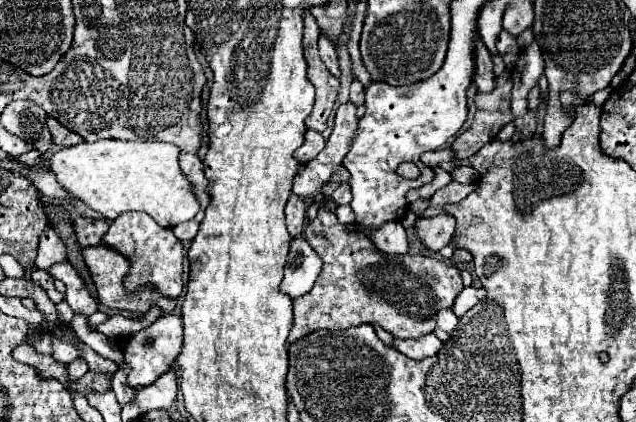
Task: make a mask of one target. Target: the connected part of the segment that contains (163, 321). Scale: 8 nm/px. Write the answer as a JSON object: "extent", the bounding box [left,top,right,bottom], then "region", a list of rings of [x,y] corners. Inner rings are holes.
{"extent":[123,314,183,388],"region":[[[167,314],[167,316],[161,316],[157,318],[149,328],[129,336],[125,340],[125,346],[123,346],[123,354],[125,354],[125,362],[131,364],[131,374],[127,378],[127,382],[135,388],[143,388],[143,386],[149,386],[153,384],[163,372],[167,372],[171,368],[171,364],[175,362],[175,356],[179,354],[181,350],[181,340],[183,340],[183,328],[181,326],[181,318],[175,316],[175,314]],[[147,338],[153,338],[153,346],[147,348],[145,346],[145,340]]]}

